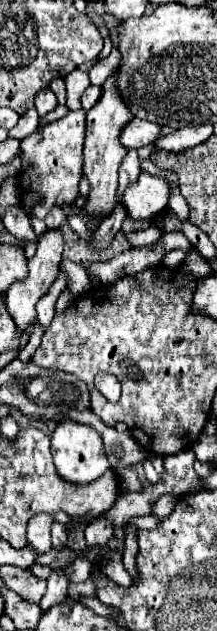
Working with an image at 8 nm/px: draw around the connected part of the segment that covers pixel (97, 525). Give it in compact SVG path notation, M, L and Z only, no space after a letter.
M94 520L84 530L84 538L86 538L88 546L106 544L112 536L114 536L114 528L112 528L112 524L108 520Z

